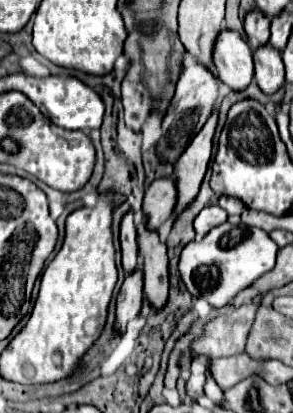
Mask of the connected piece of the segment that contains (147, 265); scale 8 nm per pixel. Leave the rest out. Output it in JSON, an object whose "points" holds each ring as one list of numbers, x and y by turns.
{"points":[[143,221,137,225,139,231,139,255,141,269,145,273,145,299,153,311,161,311,169,301,169,267,167,247,159,241,157,233,147,233]]}

